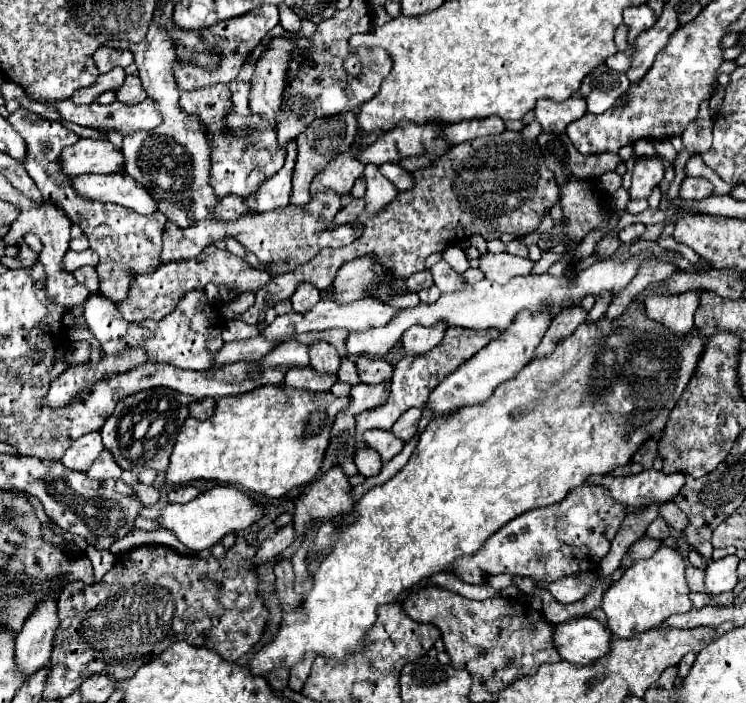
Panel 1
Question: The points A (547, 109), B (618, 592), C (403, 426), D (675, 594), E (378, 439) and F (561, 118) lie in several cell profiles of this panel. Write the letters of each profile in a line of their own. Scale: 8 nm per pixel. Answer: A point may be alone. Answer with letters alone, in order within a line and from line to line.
A F
B D
C
E

